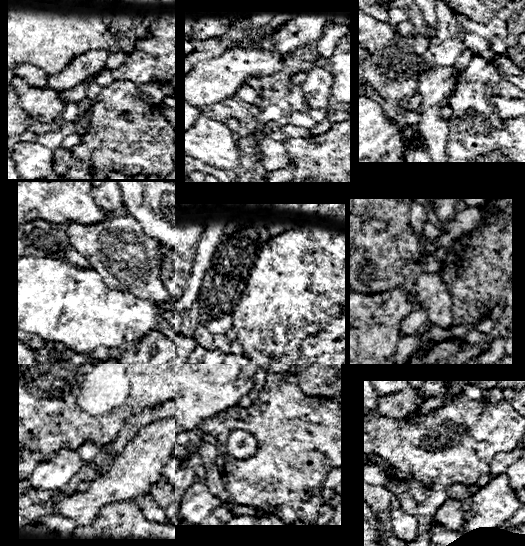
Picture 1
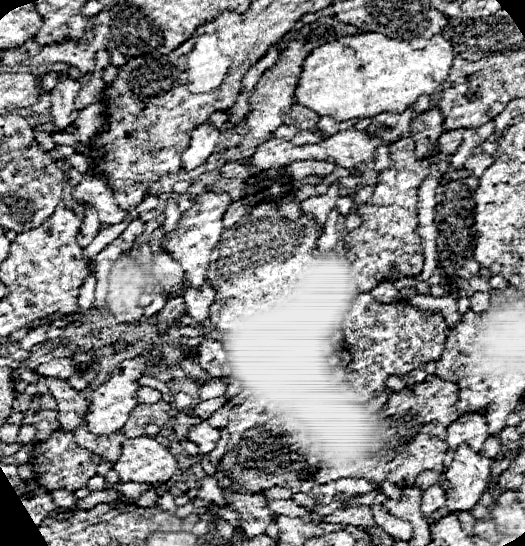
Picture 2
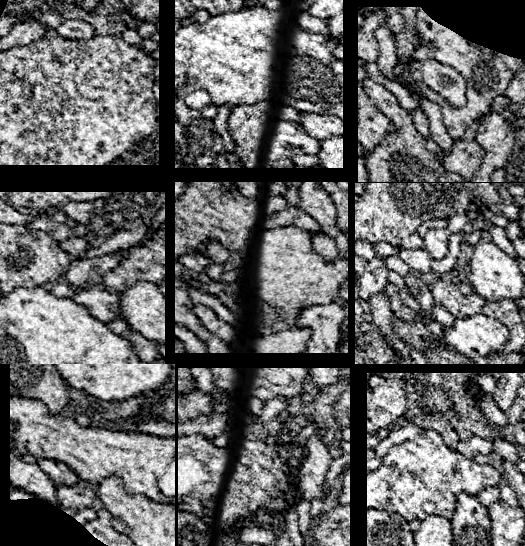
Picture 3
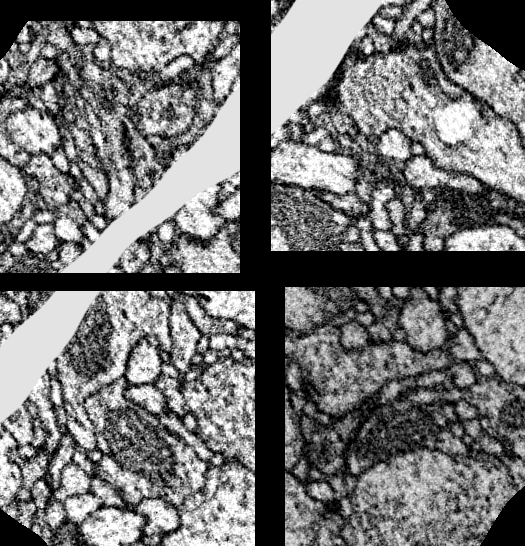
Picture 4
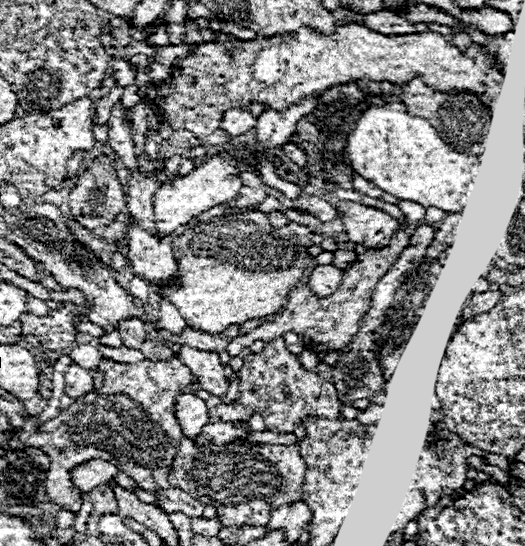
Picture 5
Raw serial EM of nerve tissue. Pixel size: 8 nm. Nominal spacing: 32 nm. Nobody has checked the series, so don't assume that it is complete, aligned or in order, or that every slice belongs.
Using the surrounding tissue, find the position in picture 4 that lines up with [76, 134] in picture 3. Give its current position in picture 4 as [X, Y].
[432, 491]

